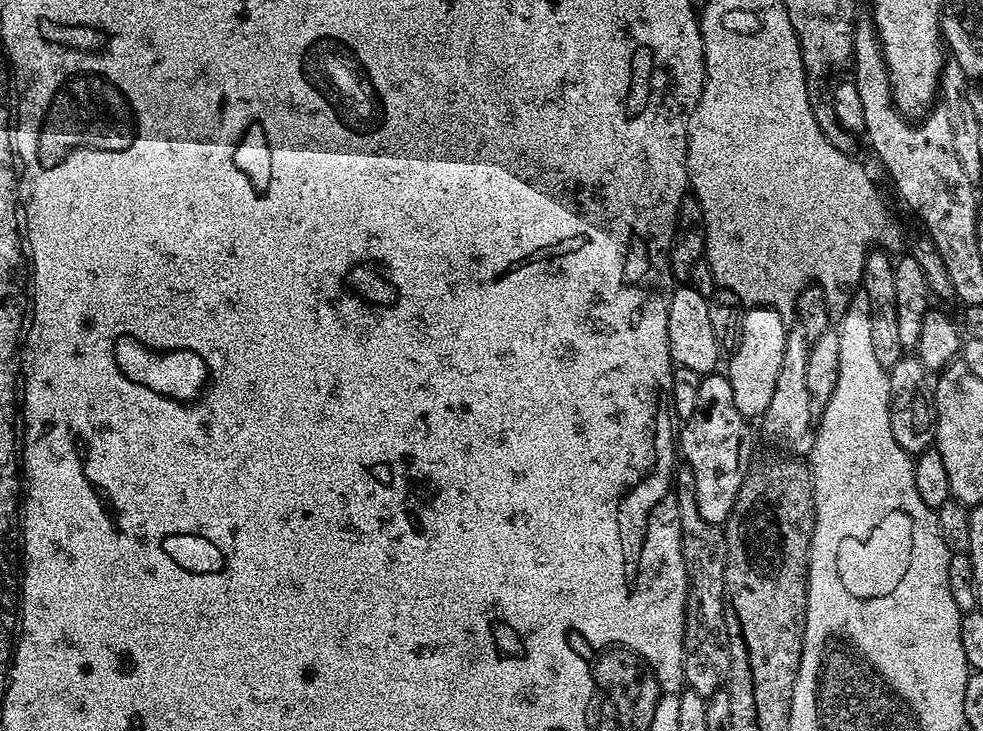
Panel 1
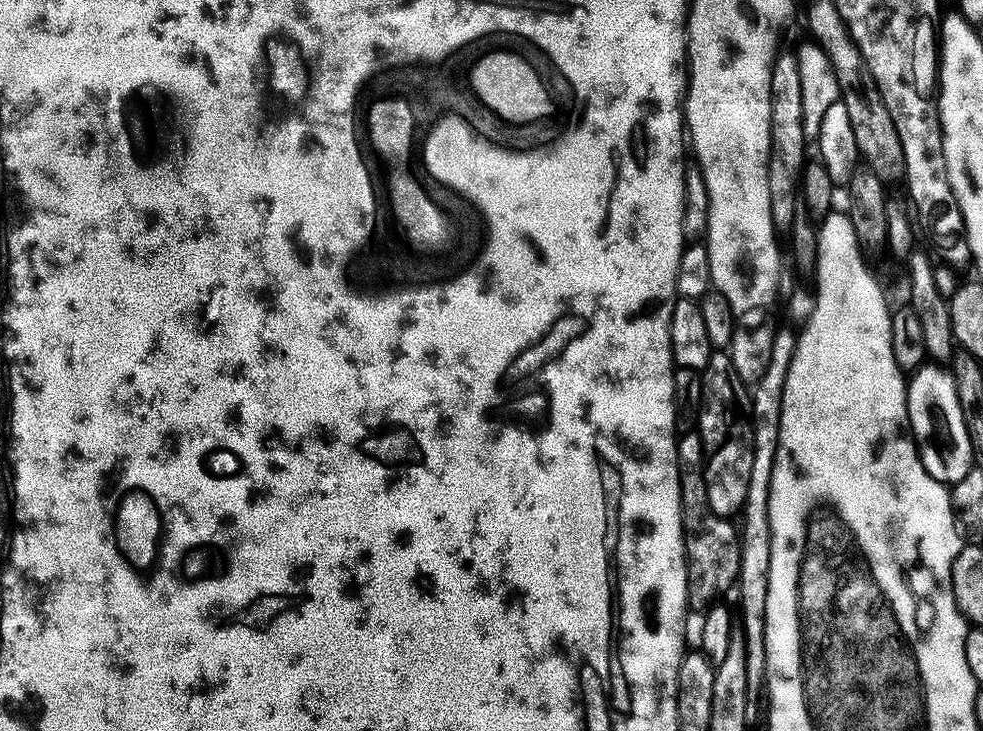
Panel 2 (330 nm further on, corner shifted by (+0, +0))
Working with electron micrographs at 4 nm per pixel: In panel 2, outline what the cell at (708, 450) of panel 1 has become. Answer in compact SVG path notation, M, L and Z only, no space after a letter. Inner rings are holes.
M713 351L710 362L702 370L700 399L698 435L706 457L706 498L714 514L732 518L735 517L735 512L737 515L743 509L746 502L751 466L754 465L755 442L750 408L746 403L746 386L738 378L734 362L727 351Z

